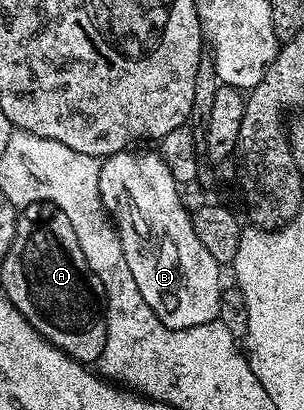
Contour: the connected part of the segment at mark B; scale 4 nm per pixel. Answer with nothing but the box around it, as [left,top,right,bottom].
[100,150,224,328]

